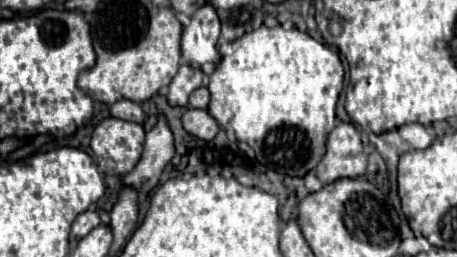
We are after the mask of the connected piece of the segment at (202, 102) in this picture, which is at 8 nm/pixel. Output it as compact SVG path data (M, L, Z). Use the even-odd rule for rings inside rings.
M201 85L197 91L191 93L189 97L189 105L187 107L197 107L197 109L207 109L209 105L209 91L205 85Z

